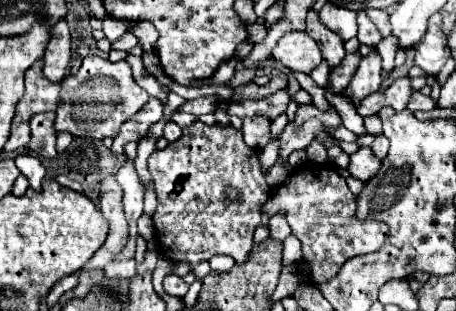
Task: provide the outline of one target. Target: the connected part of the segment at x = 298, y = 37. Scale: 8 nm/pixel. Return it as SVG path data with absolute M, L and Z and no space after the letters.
M286 33L272 49L272 57L298 73L312 73L322 61L320 47L308 33Z

